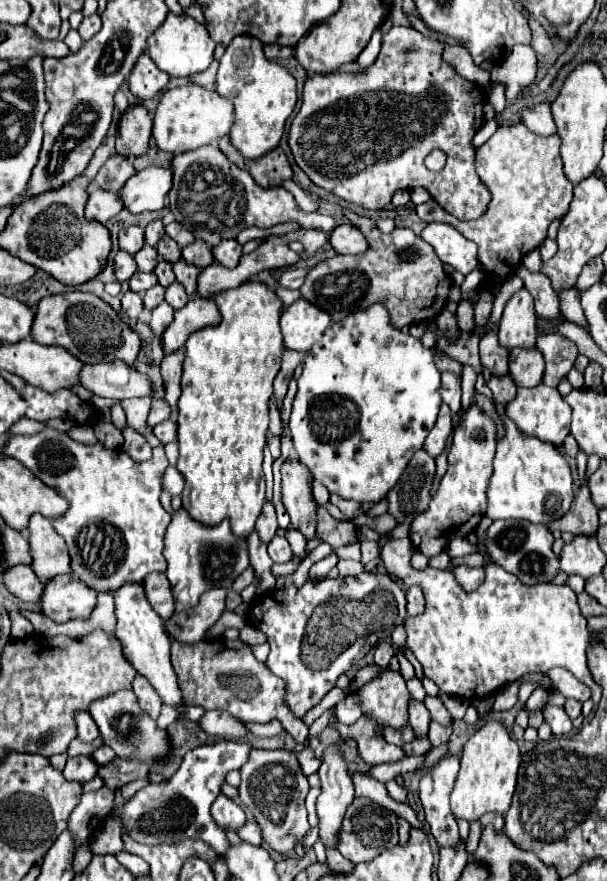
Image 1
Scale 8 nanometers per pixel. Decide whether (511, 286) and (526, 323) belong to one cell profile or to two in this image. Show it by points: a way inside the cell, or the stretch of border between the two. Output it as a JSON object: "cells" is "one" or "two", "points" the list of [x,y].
{"cells":"two","points":[[499,323],[500,319],[502,319],[506,303],[512,298],[512,295],[524,288]]}

